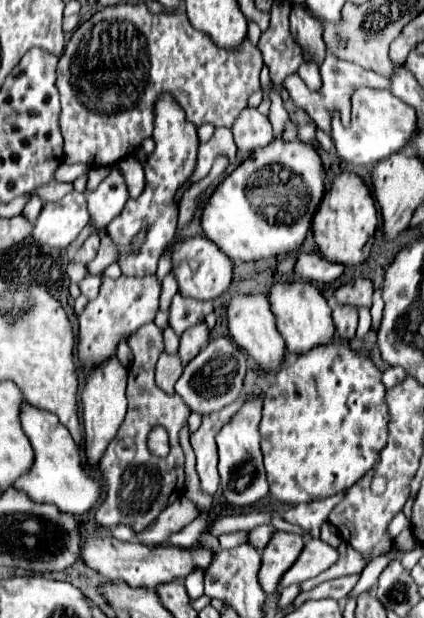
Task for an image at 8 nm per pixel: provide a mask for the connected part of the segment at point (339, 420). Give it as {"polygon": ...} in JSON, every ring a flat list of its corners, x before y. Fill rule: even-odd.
{"polygon":[[326,343,316,345,310,353,302,353,294,363,284,365,264,395,260,437,270,495,284,503,310,503,348,491,360,481,378,461,388,443,388,403,386,387,382,385,382,371,368,355,356,353,350,345]]}

